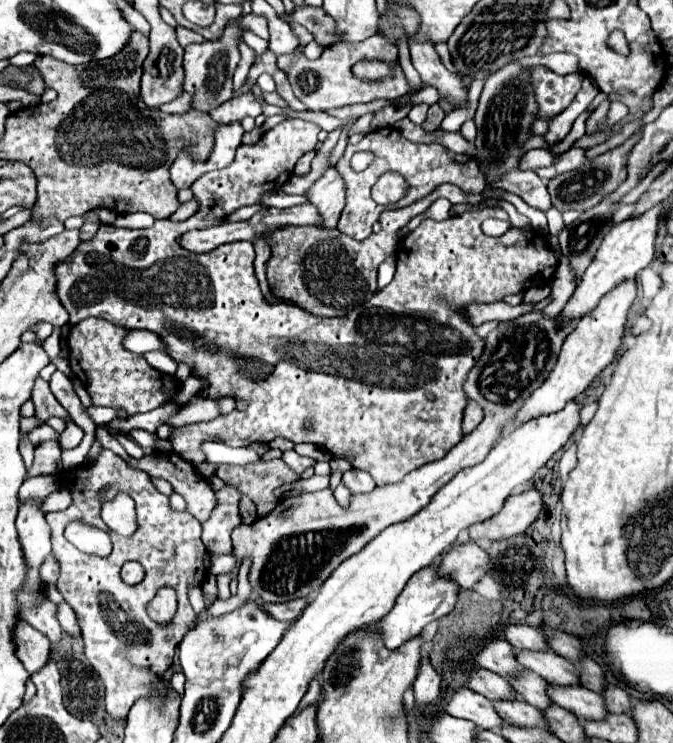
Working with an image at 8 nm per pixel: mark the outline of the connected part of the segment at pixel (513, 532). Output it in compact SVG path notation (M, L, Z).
M535 488L521 492L517 496L509 496L505 500L503 510L491 516L489 520L471 526L469 536L482 549L488 550L496 540L523 534L537 520L541 508L543 508L543 494Z

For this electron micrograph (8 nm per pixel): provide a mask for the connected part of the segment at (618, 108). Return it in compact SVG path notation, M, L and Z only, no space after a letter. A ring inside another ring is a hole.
M611 102L611 110L609 110L609 122L605 128L609 128L611 124L615 124L617 120L625 118L629 112L627 112L627 106L625 104L619 104L619 102Z

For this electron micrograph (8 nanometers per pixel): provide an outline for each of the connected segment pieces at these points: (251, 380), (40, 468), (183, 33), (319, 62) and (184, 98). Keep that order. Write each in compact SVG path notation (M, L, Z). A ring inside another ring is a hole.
M291 118L291 120L283 120L281 124L277 124L275 128L271 128L269 132L265 132L255 144L241 144L237 148L237 154L235 154L235 160L231 162L229 168L223 168L223 170L215 170L215 172L207 172L203 174L193 186L193 195L197 204L199 204L199 210L187 218L185 222L169 222L169 220L155 220L155 224L151 228L143 228L143 230L131 230L131 228L115 228L115 226L109 226L109 224L101 224L97 234L91 238L91 240L85 240L79 244L79 248L63 262L57 262L53 272L55 272L55 294L59 298L59 302L63 304L63 308L69 312L69 318L71 318L71 324L77 324L81 322L83 318L89 318L89 316L101 316L117 326L123 326L127 330L151 330L155 334L161 336L161 340L167 344L169 348L169 354L173 360L177 362L187 362L193 366L195 374L203 380L203 396L205 398L223 398L223 396L233 396L233 398L245 398L249 400L249 406L243 410L243 412L237 412L233 410L231 414L225 414L225 416L219 416L215 420L209 420L209 422L201 422L201 424L191 424L191 426L183 426L183 428L177 428L173 434L171 434L171 444L173 444L173 452L183 456L183 460L189 460L191 464L199 466L205 456L203 452L199 450L201 442L205 440L219 440L227 446L233 446L233 448L243 448L251 442L263 442L263 444L269 444L271 440L283 436L295 444L299 442L311 442L311 444L317 444L317 446L323 446L331 456L335 458L347 458L351 462L353 468L359 468L367 474L371 474L371 478L375 480L377 486L387 486L387 484L395 484L399 480L403 480L403 476L407 476L407 472L413 472L417 470L419 466L427 464L427 462L433 462L433 460L439 460L447 454L449 448L453 448L463 436L461 436L461 420L463 420L463 412L465 412L465 406L469 402L469 396L465 396L463 392L463 380L467 378L467 372L477 364L479 356L483 354L483 340L477 336L475 328L467 322L465 318L465 308L471 306L473 302L499 302L503 300L507 294L517 294L521 290L527 290L531 286L541 286L541 284L547 284L547 280L551 282L551 276L557 268L557 260L549 248L549 242L543 234L535 232L535 230L519 230L519 228L509 228L503 236L499 238L491 238L491 236L485 236L483 230L481 230L481 222L485 218L501 218L501 220L507 220L507 212L501 210L501 208L483 208L483 210L475 210L475 212L465 212L461 216L451 216L449 220L445 222L435 222L435 220L423 220L411 234L407 234L399 246L397 246L397 270L395 270L395 278L393 282L383 288L381 292L377 292L367 304L351 310L347 316L343 318L317 318L313 314L307 314L303 310L299 310L297 306L293 304L287 304L287 302L281 302L281 304L269 304L263 296L261 296L261 290L259 290L259 284L257 284L257 278L253 274L249 274L249 270L253 270L253 260L255 260L255 252L253 252L253 246L249 242L231 242L231 244L221 244L219 248L211 250L211 252L205 252L205 254L193 254L193 252L187 252L183 246L179 246L179 236L183 236L185 232L189 230L203 230L203 228L211 228L215 224L223 224L227 220L229 214L237 212L239 208L247 206L247 204L257 204L265 192L277 188L279 184L287 182L289 176L293 174L293 168L295 168L295 162L309 150L315 148L317 144L317 134L319 134L321 128L317 128L315 124L311 122L305 122L305 120L299 120L299 118ZM311 418L315 422L315 428L305 432L303 424L305 420Z
M45 442L35 448L35 460L27 476L55 474L61 470L61 446L59 442Z
M177 26L177 28L175 28L175 34L177 34L177 40L179 40L181 46L187 46L187 44L191 44L191 42L203 42L203 40L205 40L205 38L199 36L197 32L187 30L187 28L183 28L183 26Z
M375 34L375 36L371 36L359 44L337 42L329 48L325 48L317 60L307 60L303 54L299 54L299 56L289 54L289 56L281 56L277 60L277 64L281 64L283 70L287 70L293 94L309 110L325 112L329 108L341 108L341 106L349 106L349 104L371 102L377 98L397 98L397 96L407 94L409 86L407 86L407 80L405 80L401 70L393 72L387 80L381 80L381 82L361 82L361 80L353 78L353 74L351 74L351 66L355 62L359 62L361 58L379 58L379 60L387 60L393 64L393 60L397 60L395 56L397 56L397 48L391 42L387 42L383 36Z
M183 92L179 98L175 98L175 102L169 102L169 104L163 104L161 110L165 114L185 114L189 110L193 110L193 96Z

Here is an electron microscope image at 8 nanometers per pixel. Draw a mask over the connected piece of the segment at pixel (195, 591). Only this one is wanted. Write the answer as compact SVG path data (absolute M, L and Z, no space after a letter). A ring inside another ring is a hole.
M195 586L189 592L189 600L194 611L199 614L205 609L203 592L200 586Z

